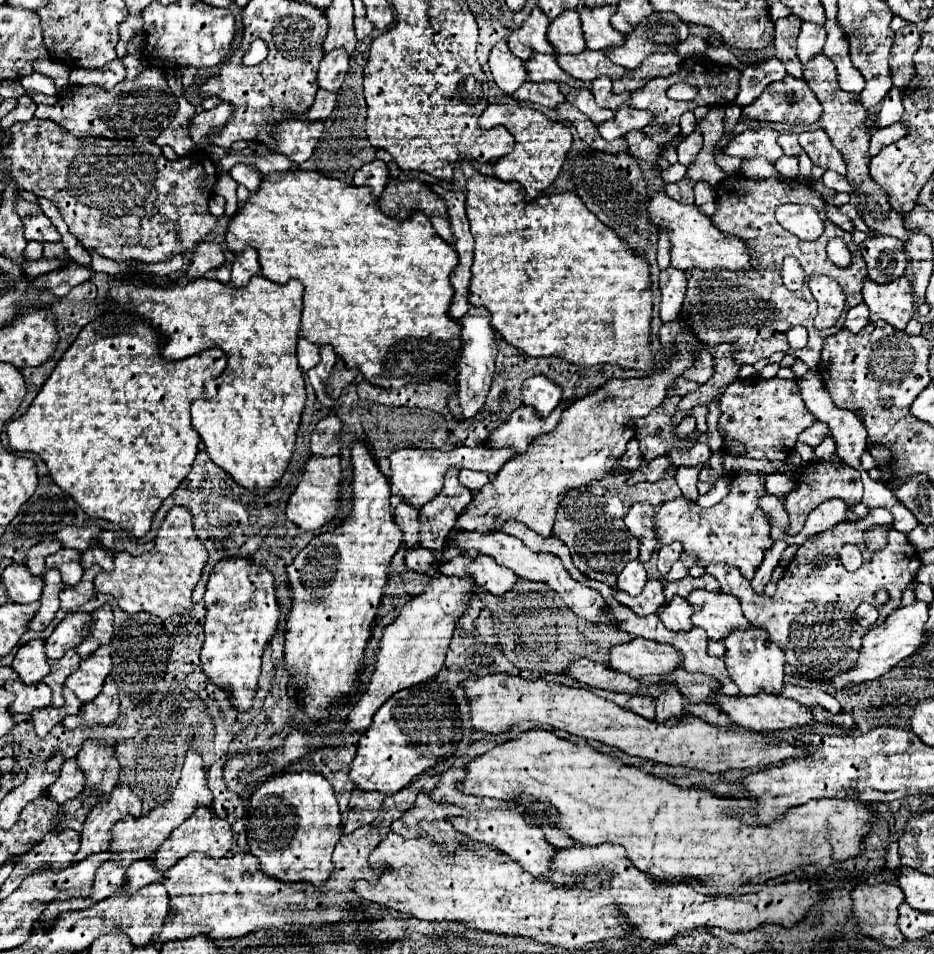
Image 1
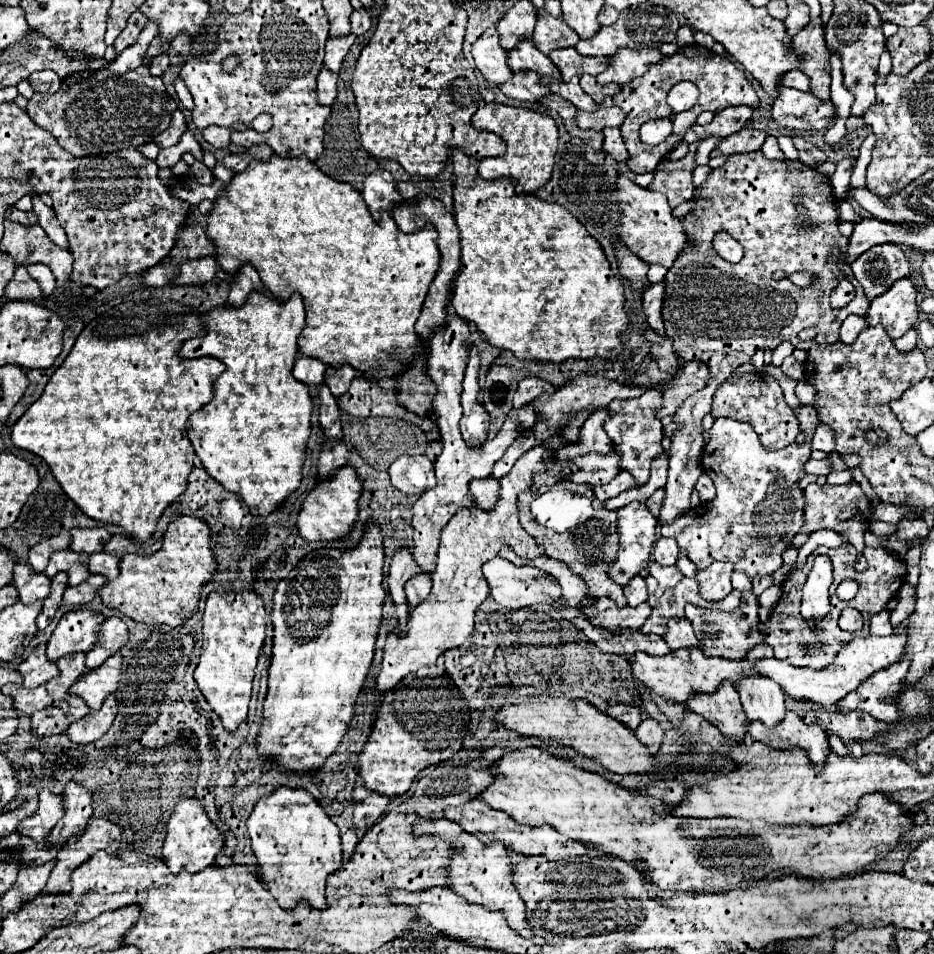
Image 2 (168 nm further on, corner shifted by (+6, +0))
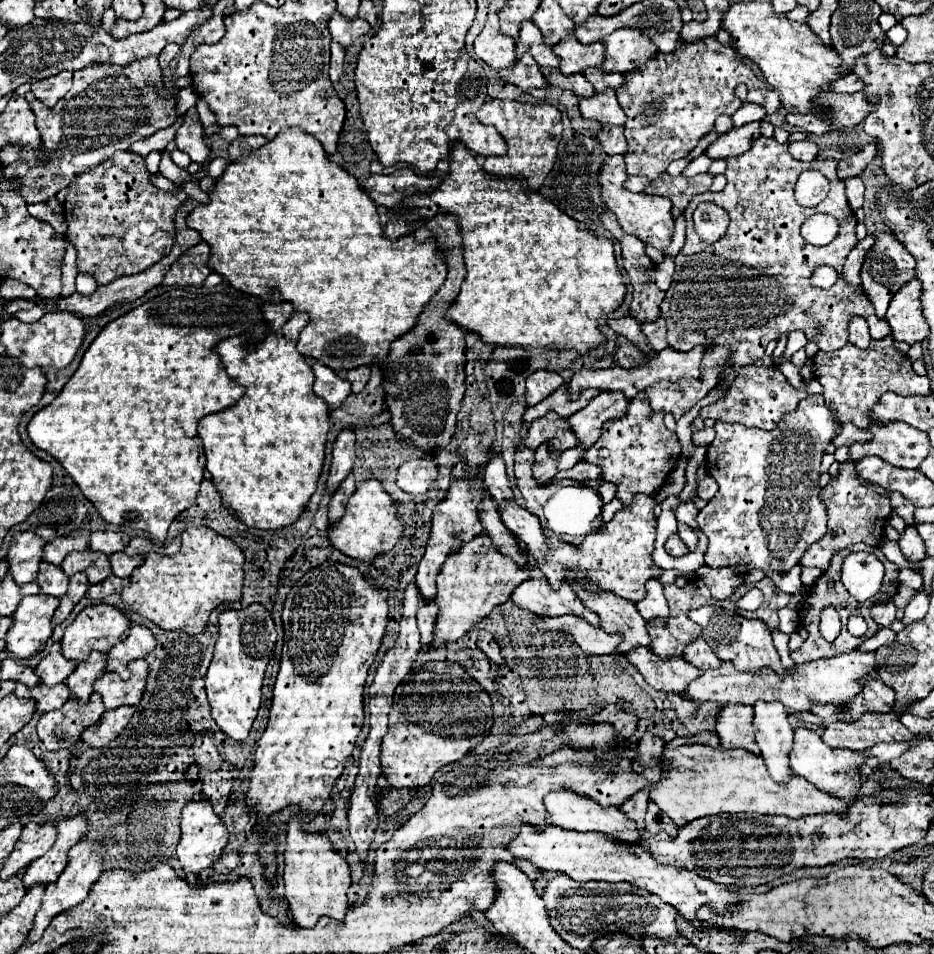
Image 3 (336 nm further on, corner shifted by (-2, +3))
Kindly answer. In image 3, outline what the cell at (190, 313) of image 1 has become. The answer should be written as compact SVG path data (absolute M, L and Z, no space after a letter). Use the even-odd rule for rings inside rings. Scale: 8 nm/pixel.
M296 312L280 332L266 334L258 346L252 346L248 336L236 336L216 344L216 352L222 356L222 364L228 376L244 384L246 394L232 408L204 416L198 424L198 436L202 438L206 468L212 474L216 490L220 492L228 510L250 528L280 530L296 522L308 506L308 500L314 494L322 472L324 446L330 430L330 408L326 402L320 402L320 398L314 396L314 372L306 364L304 356L296 350L298 336L306 322L308 316Z

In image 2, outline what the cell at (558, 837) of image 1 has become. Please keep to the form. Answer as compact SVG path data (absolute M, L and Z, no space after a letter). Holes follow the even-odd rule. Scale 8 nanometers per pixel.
M478 797L468 799L466 803L458 805L458 807L448 807L444 813L448 819L454 819L456 823L460 823L466 831L470 833L490 833L490 841L500 841L504 843L508 849L520 853L520 855L544 855L548 857L548 861L558 861L558 859L566 859L570 855L604 855L598 849L588 849L584 847L580 841L572 841L566 839L562 833L558 833L556 829L552 829L552 825L522 825L518 821L514 821L506 811L500 809L492 809L490 805L484 805Z

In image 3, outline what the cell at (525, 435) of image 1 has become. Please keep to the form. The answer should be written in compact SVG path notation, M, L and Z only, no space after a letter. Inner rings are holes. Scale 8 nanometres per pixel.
M696 346L690 352L676 352L672 348L664 348L660 354L648 354L648 362L642 366L634 366L632 370L620 368L620 366L610 366L604 370L580 370L578 374L574 374L570 386L570 394L572 398L580 396L580 390L584 388L600 388L600 390L622 390L624 394L628 394L628 398L634 398L638 392L646 390L648 386L652 386L658 380L680 380L684 376L688 378L702 378L702 356L704 356L706 348L704 346Z

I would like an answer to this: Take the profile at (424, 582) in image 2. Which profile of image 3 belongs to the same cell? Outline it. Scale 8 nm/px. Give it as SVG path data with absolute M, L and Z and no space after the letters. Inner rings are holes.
M420 602L418 606L418 628L422 634L422 646L428 648L434 640L434 624L438 618L438 604L434 602Z

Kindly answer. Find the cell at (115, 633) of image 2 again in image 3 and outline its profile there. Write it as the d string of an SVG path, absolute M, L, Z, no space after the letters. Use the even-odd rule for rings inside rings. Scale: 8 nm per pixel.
M132 626L130 636L110 650L108 670L118 672L118 674L126 676L126 680L128 680L130 678L128 662L138 660L138 658L146 658L154 650L154 646L156 646L156 638L148 628Z

